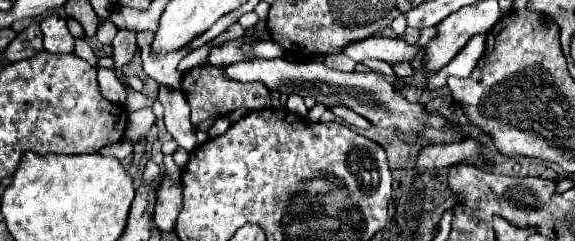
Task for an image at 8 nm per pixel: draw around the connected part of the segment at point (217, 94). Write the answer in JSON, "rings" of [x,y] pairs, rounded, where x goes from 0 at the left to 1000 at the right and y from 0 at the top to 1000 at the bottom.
{"rings":[[[350,266],[350,274],[339,274],[329,299],[322,299],[318,332],[315,332],[315,382],[332,440],[332,515],[339,531],[363,490],[391,481],[391,473],[416,456],[416,448],[457,456],[457,448],[468,448],[475,432],[471,373],[461,349],[454,349],[454,340],[423,349],[423,340],[398,332],[391,307],[391,274],[370,274],[370,266]]]}

